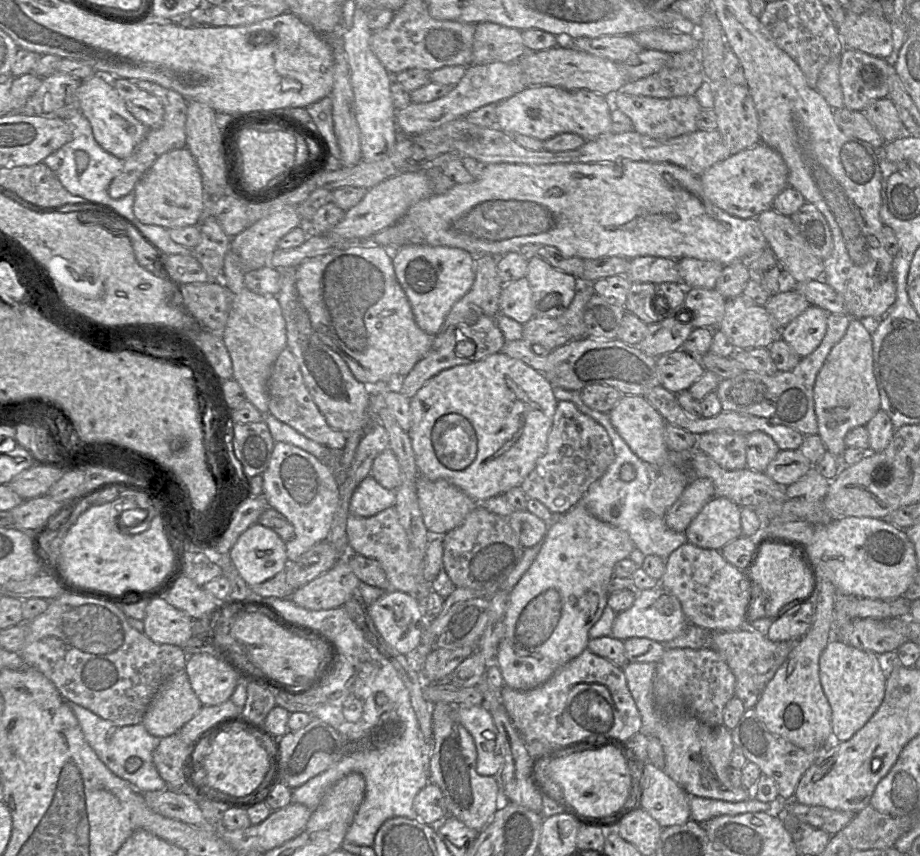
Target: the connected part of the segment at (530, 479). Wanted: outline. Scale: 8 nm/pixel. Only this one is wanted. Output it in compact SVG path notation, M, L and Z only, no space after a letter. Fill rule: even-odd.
M558 401L545 453L520 488L527 498L543 503L554 514L565 514L577 505L590 485L614 461L615 453L605 428L582 413L573 402Z

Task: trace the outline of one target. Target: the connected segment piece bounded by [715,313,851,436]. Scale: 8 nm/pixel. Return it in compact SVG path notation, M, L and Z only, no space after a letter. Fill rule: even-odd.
M829 313L826 333L821 343L812 353L801 358L791 371L777 371L772 375L743 371L734 378L721 379L715 392L722 411L763 417L772 423L788 426L804 436L818 434L813 398L814 384L826 357L844 336L850 321L849 315Z

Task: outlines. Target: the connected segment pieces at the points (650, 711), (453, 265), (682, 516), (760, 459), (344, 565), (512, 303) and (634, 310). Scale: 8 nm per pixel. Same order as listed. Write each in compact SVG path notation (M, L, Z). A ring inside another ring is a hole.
M627 662L622 670L641 717L640 731L660 741L665 754L663 770L670 778L690 795L702 798L739 802L752 797L752 791L736 788L730 782L728 770L734 743L731 731L725 725L709 726L688 713L662 716L656 708L653 694L656 663Z
M426 244L406 245L391 251L396 278L409 300L415 322L428 335L438 334L452 306L471 289L475 258L460 248Z
M699 478L688 484L664 516L667 527L684 532L704 505L714 497L715 488L710 479Z
M755 431L746 435L747 467L753 471L763 473L779 451L775 441L764 432Z
M346 556L324 574L296 589L290 599L309 610L334 609L343 607L358 592L359 584Z
M526 276L504 285L499 311L522 325L534 317L532 291Z
M632 283L624 307L627 312L636 315L647 325L659 322L664 318L654 308L657 285L653 283Z

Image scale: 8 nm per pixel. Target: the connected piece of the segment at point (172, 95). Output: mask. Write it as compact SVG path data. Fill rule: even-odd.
M131 80L142 90L154 95L161 102L164 109L162 124L157 128L148 128L143 139L138 143L130 156L123 160L123 169L110 182L108 194L113 199L119 199L133 192L136 184L148 171L155 160L163 153L174 149L186 147L185 123L187 114L187 101L178 92L165 88L157 83L146 80Z

